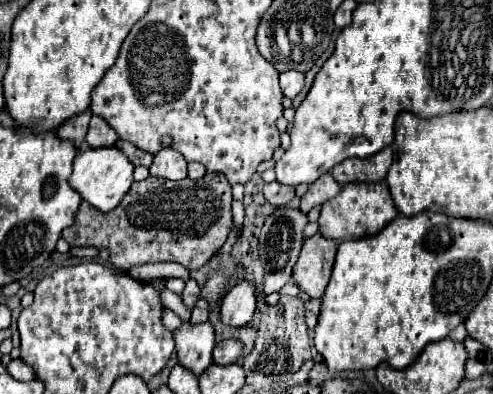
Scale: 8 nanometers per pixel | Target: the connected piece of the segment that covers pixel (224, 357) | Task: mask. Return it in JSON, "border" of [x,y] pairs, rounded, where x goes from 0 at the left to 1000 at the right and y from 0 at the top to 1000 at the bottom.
{"border":[[[483,860],[446,865],[434,881],[434,921],[442,921],[442,926],[467,926],[467,921],[475,921],[491,901],[491,886],[495,886],[495,876]]]}

